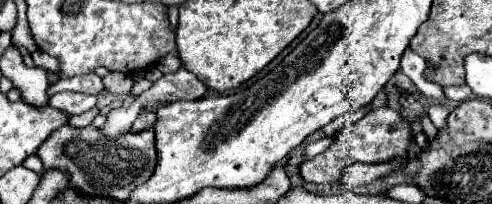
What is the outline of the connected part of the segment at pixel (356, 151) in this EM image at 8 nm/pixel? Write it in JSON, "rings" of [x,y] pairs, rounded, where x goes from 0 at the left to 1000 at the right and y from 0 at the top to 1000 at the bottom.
{"rings":[[[776,520],[768,539],[748,549],[736,588],[728,588],[724,608],[707,608],[695,637],[683,647],[675,716],[638,765],[634,784],[622,784],[610,814],[610,853],[622,892],[638,892],[638,902],[687,902],[703,814],[720,804],[720,794],[748,794],[748,804],[772,804],[785,794],[801,765],[821,765],[829,755],[829,716],[833,716],[833,608],[817,588],[817,569],[809,549],[801,549],[789,520]]]}

